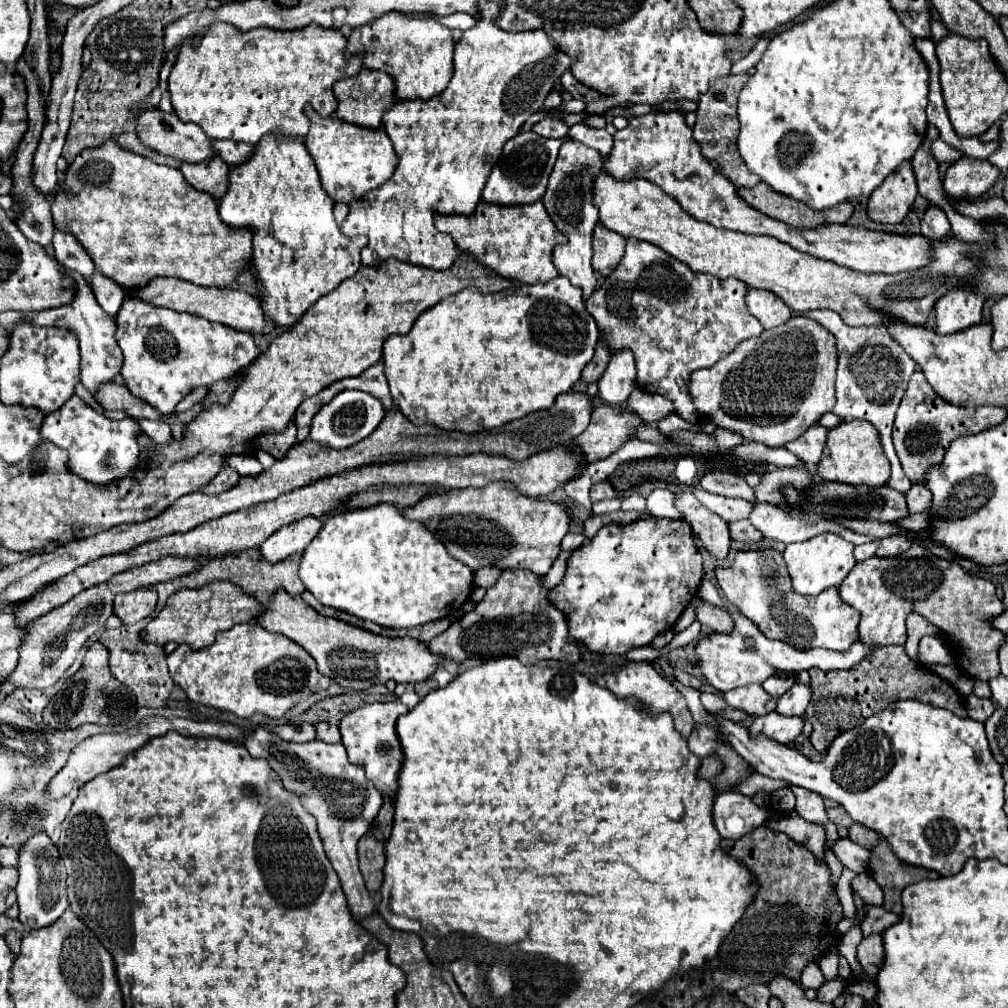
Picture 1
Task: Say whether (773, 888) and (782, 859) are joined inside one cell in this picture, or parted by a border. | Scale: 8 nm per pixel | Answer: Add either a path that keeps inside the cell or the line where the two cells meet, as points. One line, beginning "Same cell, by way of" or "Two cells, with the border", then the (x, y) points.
Same cell, by way of (772, 875)

